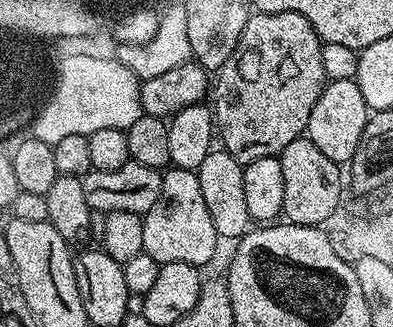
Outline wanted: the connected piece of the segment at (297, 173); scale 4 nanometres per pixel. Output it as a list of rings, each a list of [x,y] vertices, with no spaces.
[[[301,137],[290,141],[278,156],[282,165],[284,206],[282,215],[285,220],[303,227],[320,227],[327,224],[341,210],[340,171],[341,164],[330,161],[314,141]]]

